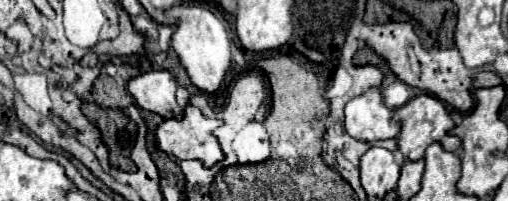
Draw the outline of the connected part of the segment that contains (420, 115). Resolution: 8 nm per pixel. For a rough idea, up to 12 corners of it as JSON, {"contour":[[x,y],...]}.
{"contour":[[419,94],[395,110],[399,150],[419,160],[439,140],[455,152],[461,140],[443,100]]}

